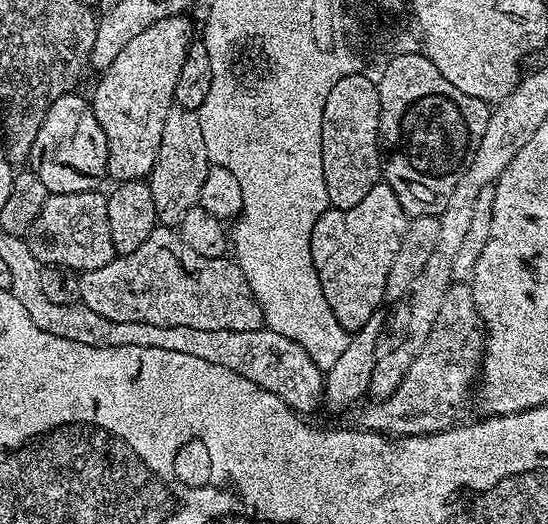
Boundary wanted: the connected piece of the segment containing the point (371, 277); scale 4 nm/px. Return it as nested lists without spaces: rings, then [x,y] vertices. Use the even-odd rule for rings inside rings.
[[[385,183],[377,184],[361,203],[348,209],[328,207],[317,219],[311,232],[311,262],[317,271],[317,279],[321,283],[321,291],[325,295],[325,303],[329,303],[329,311],[333,311],[333,319],[353,334],[369,319],[380,312],[379,305],[384,304],[385,279],[389,279],[389,267],[400,249],[402,236],[409,226],[407,212],[401,207],[397,195],[393,195],[393,187]]]

